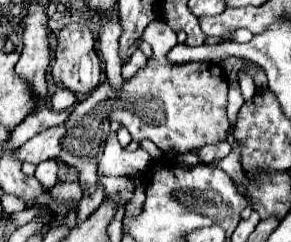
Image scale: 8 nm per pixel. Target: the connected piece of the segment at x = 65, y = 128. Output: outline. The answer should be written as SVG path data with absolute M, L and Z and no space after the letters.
M153 19L143 31L143 39L153 47L153 57L147 65L137 71L133 79L123 81L121 91L113 91L111 83L105 81L79 101L67 121L51 127L17 149L17 157L25 163L39 165L47 159L61 159L69 167L77 169L79 183L89 189L97 183L97 161L103 153L103 143L109 135L109 125L115 113L125 113L125 127L133 137L153 141L161 151L173 149L183 155L203 145L215 145L227 139L229 119L225 113L227 105L227 73L213 61L197 61L187 65L169 63L167 53L175 47L175 31L161 19Z

